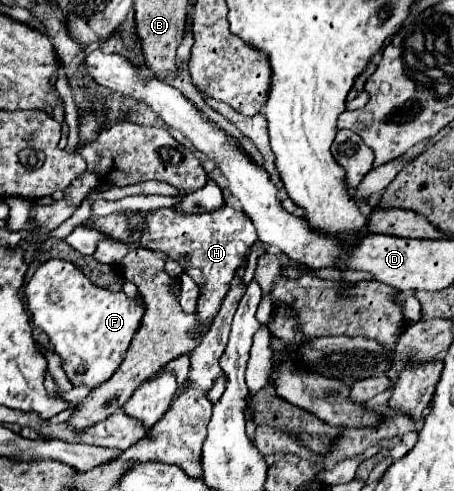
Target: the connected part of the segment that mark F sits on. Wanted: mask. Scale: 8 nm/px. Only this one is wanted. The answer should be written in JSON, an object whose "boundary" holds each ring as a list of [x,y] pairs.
{"boundary":[[[63,259],[45,261],[33,273],[23,293],[33,323],[49,335],[53,349],[63,359],[63,369],[75,387],[87,385],[95,389],[115,373],[145,313],[143,301],[133,301],[123,291],[113,293],[93,285],[81,269]]]}

